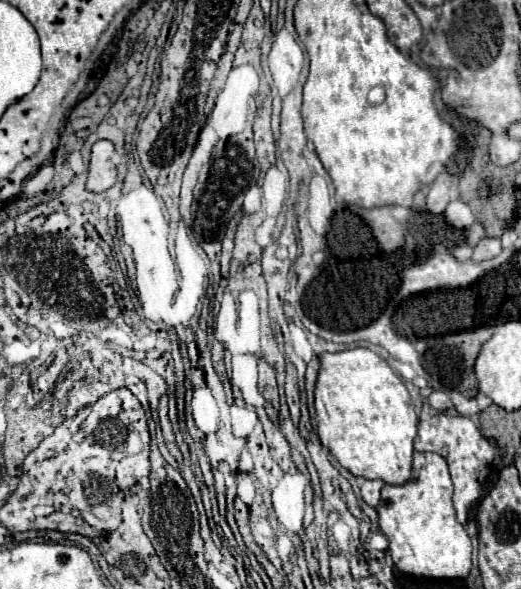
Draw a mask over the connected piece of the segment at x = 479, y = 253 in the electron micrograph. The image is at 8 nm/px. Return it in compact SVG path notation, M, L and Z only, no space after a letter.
M485 237L483 241L479 241L479 245L473 249L473 261L481 263L487 259L493 259L501 253L501 239L493 239L493 237Z

